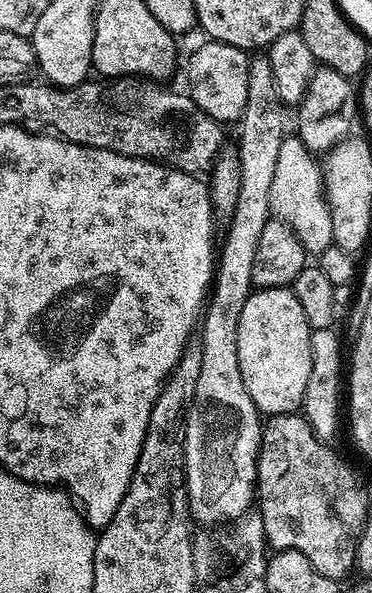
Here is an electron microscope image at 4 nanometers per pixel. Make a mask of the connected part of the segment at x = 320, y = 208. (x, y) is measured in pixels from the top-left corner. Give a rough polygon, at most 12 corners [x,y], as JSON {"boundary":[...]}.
{"boundary":[[297,135],[282,138],[271,214],[307,254],[334,244],[324,173]]}

